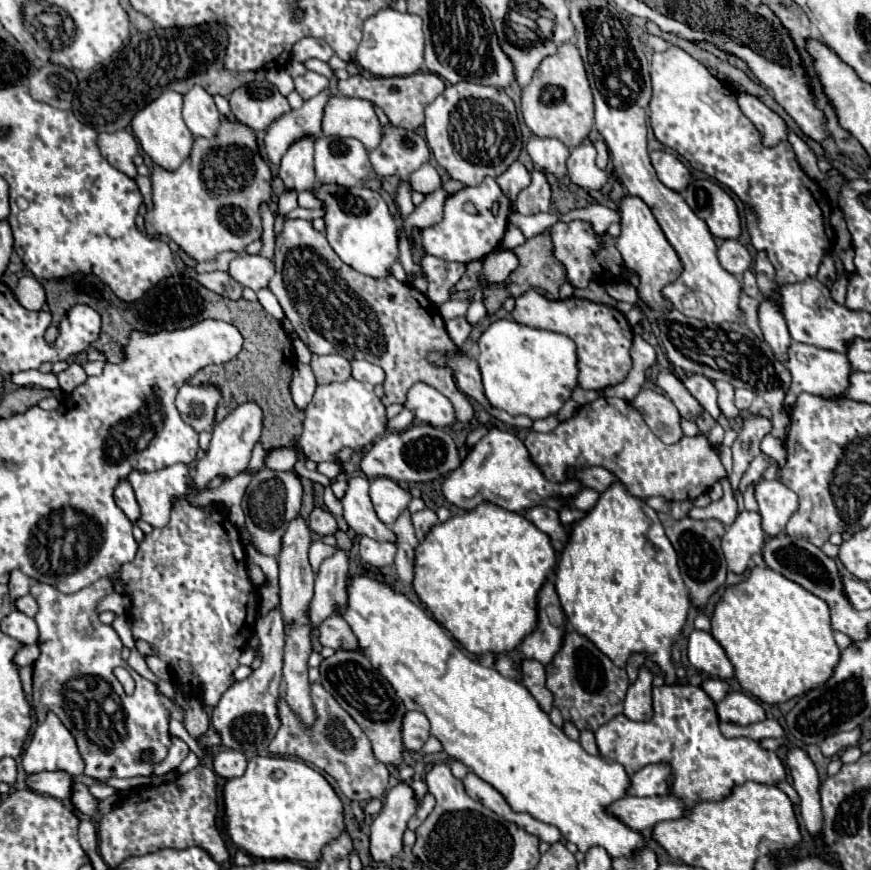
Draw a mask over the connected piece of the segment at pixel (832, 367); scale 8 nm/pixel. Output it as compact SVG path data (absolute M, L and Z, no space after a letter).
M792 343L788 347L788 359L786 359L784 365L794 375L794 391L788 391L786 399L784 399L784 403L788 407L796 401L796 397L802 391L812 393L812 395L820 395L820 397L842 395L846 391L846 387L848 387L848 375L852 373L850 363L848 363L844 353L830 351L830 349L818 349L818 347L806 345L806 343Z

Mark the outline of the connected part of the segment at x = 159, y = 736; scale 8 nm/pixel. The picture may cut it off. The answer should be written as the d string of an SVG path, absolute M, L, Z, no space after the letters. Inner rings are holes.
M104 577L104 579L98 579L92 585L88 585L86 589L80 589L78 593L70 593L70 595L60 593L58 589L54 589L52 585L46 585L46 583L34 583L30 593L34 595L34 599L38 601L38 607L40 607L34 617L34 621L40 627L40 637L38 637L40 657L34 663L34 695L32 695L32 705L34 705L38 721L40 721L42 711L54 711L60 717L60 721L66 725L66 729L72 733L72 737L78 743L78 749L80 749L84 765L86 765L84 775L98 779L98 781L104 781L112 775L120 777L120 779L140 777L140 775L148 777L152 773L152 765L162 761L170 747L168 713L180 713L180 709L164 695L158 695L154 683L140 677L132 667L128 667L128 663L122 661L120 637L116 635L116 631L110 625L102 625L98 621L98 615L94 611L96 601L100 601L102 597L112 593L112 581L108 577ZM116 667L128 669L130 675L134 677L136 689L132 695L124 693L120 681L114 675ZM146 751L152 755L152 759L140 761L140 755Z

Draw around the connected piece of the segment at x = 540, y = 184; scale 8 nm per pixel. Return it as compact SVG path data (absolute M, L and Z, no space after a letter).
M532 169L532 183L526 189L522 189L516 197L518 213L536 215L536 213L548 211L550 197L552 197L552 189L546 173L542 169Z

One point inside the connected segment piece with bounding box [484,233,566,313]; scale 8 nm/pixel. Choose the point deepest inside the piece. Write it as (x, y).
(539, 269)

